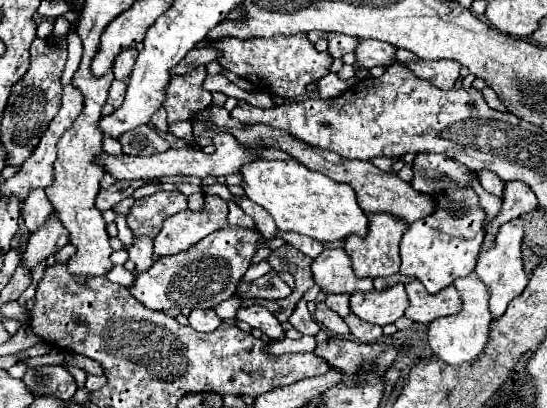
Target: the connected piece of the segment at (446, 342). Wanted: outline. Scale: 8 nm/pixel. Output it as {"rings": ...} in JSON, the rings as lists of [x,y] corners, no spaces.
{"rings":[[[469,274],[455,284],[459,296],[461,296],[461,310],[453,316],[445,316],[433,324],[429,324],[427,340],[431,346],[431,352],[435,358],[443,360],[449,366],[459,366],[465,364],[473,358],[477,358],[489,340],[489,324],[491,324],[491,312],[487,308],[487,298],[489,292],[485,292],[485,286],[481,286],[481,280],[477,280],[477,274]]]}

